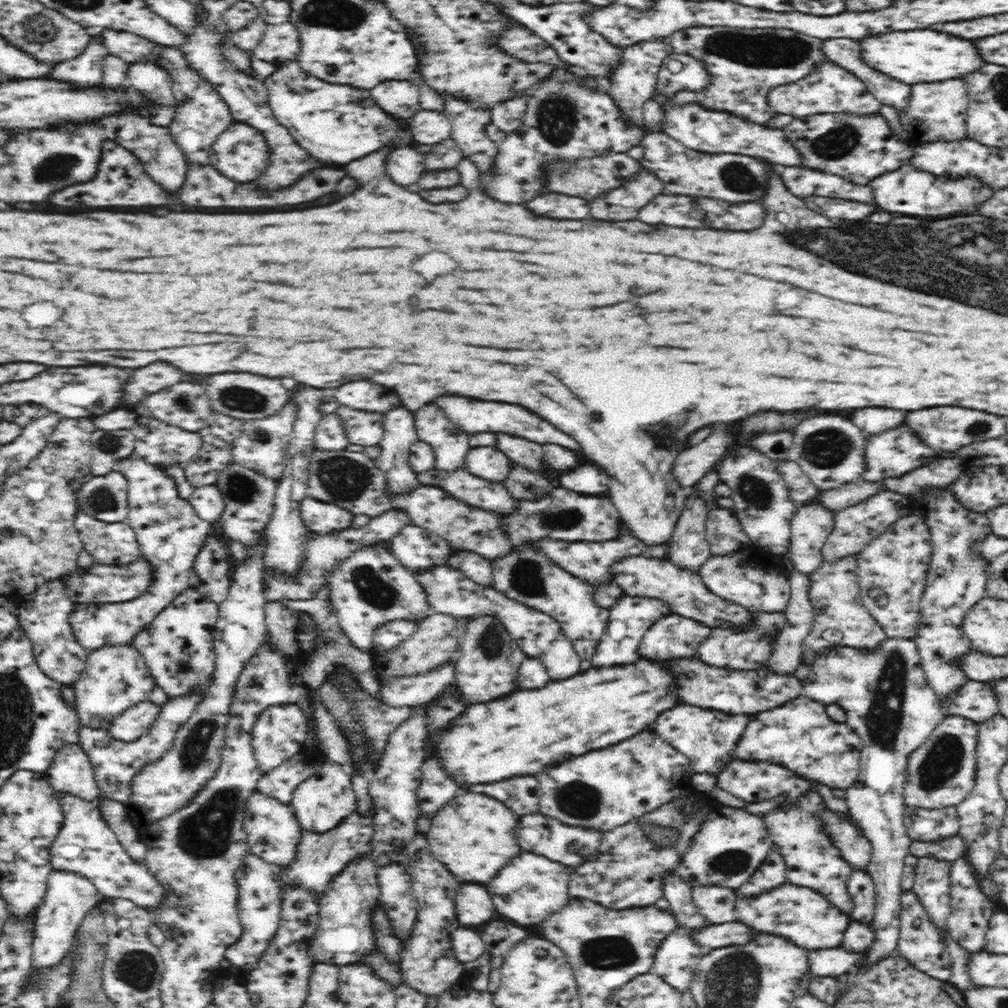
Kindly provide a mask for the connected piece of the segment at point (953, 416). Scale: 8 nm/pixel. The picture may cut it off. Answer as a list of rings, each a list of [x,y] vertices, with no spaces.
[[[954,406],[954,410],[924,408],[918,412],[910,412],[910,416],[906,418],[906,424],[934,450],[958,450],[966,444],[988,440],[988,438],[998,438],[1006,434],[1004,416],[994,416],[988,412],[980,412],[972,408],[958,408],[958,406]]]

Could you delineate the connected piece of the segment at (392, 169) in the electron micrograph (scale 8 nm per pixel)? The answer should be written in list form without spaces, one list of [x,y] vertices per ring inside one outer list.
[[[396,148],[388,154],[386,174],[396,184],[408,186],[414,184],[424,168],[424,156],[412,148]]]

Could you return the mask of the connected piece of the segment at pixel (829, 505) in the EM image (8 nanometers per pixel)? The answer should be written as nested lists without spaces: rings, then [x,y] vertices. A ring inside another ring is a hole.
[[[856,480],[842,484],[840,488],[822,492],[820,494],[820,504],[835,513],[852,506],[852,504],[858,504],[858,502],[862,502],[862,500],[866,500],[872,494],[878,494],[880,491],[884,491],[880,482]]]

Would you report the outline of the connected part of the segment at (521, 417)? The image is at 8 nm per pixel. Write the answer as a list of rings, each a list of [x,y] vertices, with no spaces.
[[[440,396],[438,400],[434,400],[434,404],[438,408],[444,410],[444,414],[464,432],[472,434],[472,432],[504,432],[504,434],[512,434],[512,436],[520,436],[520,438],[528,438],[532,442],[538,444],[560,444],[564,448],[570,450],[578,450],[580,444],[576,440],[572,440],[568,434],[560,432],[558,428],[554,428],[550,422],[542,420],[538,414],[516,406],[516,404],[498,404],[498,402],[478,402],[478,400],[470,400],[470,398],[460,398],[460,396]]]

